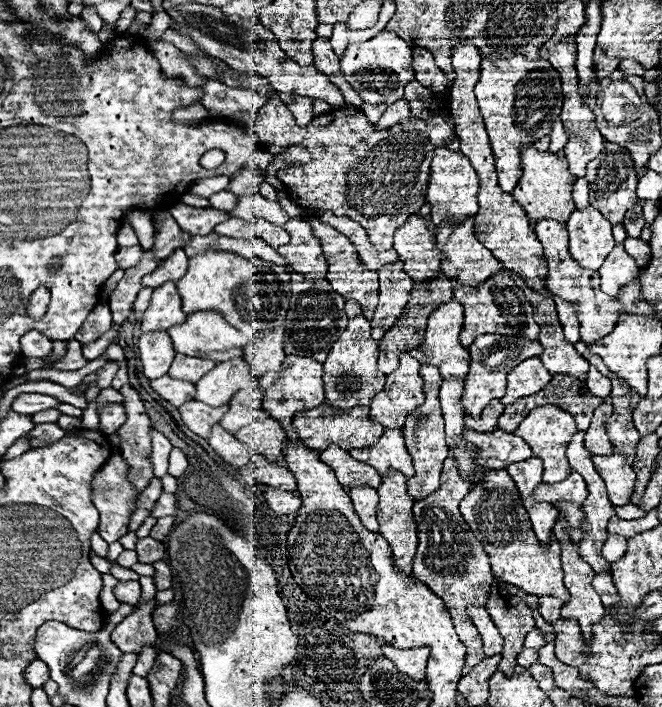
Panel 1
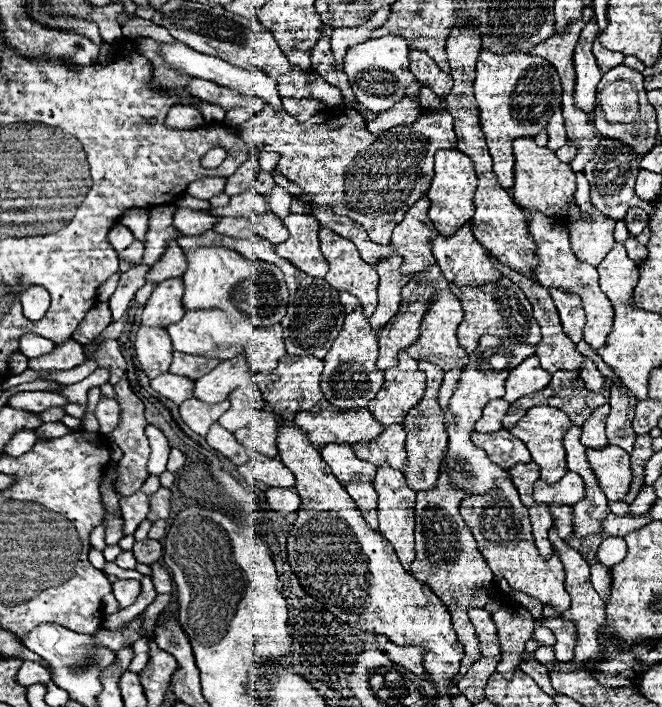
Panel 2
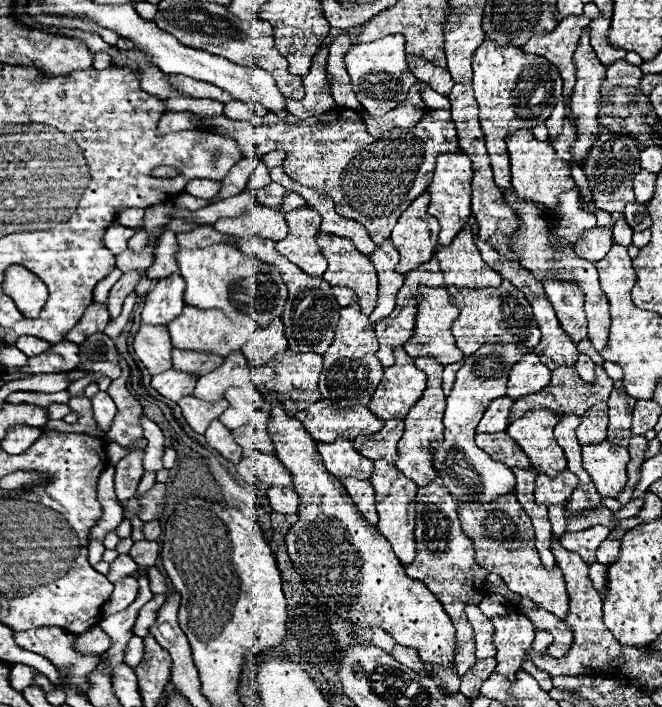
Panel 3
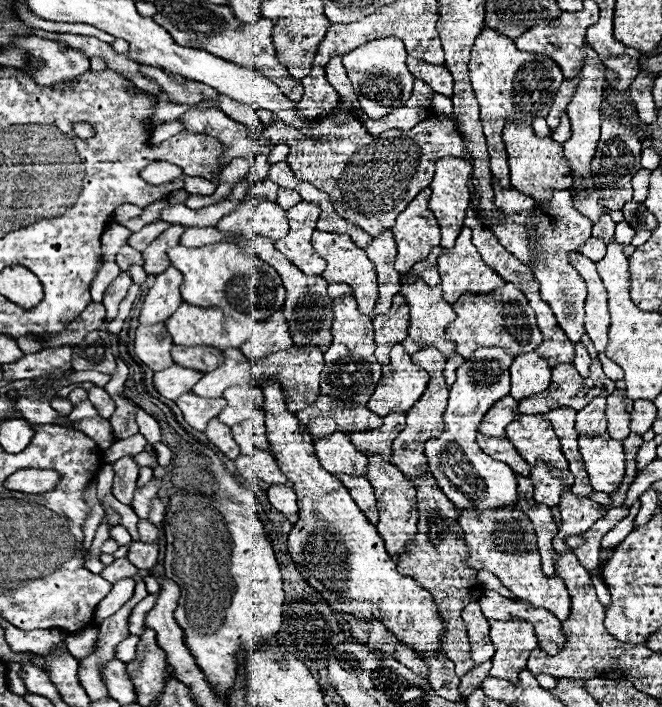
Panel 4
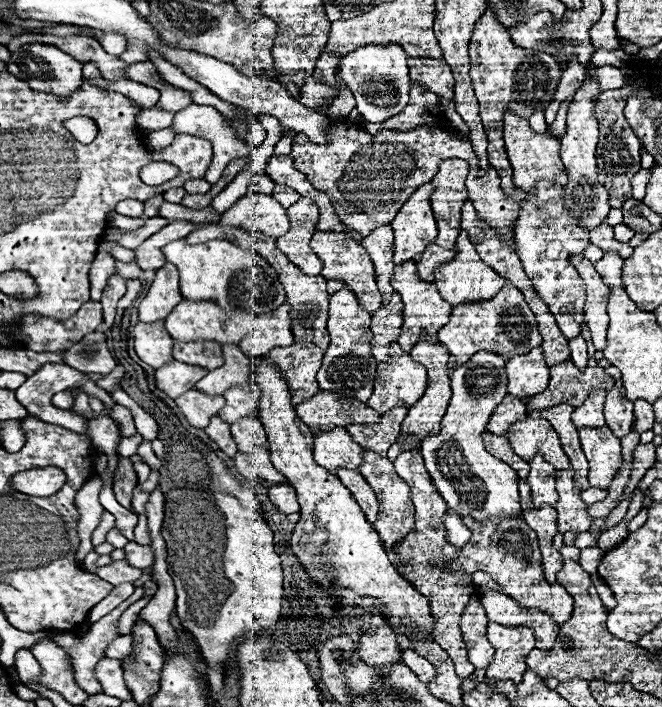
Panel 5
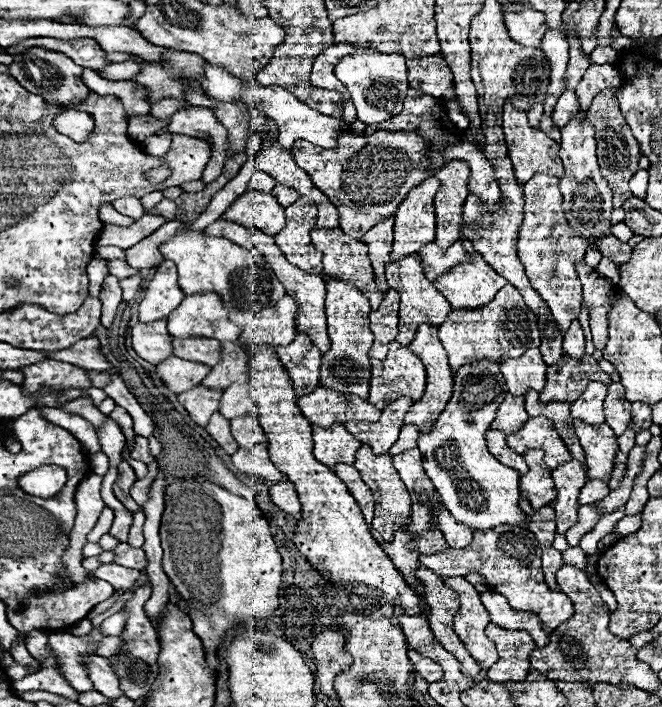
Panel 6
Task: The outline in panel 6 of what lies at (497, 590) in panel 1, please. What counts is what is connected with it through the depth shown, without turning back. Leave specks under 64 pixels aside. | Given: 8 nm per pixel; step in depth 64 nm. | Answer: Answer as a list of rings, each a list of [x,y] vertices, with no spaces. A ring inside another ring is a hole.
[[[496,624],[486,626],[486,634],[498,650],[498,662],[488,670],[488,680],[524,682],[530,672],[528,656],[536,648],[532,636],[526,630],[504,630]]]

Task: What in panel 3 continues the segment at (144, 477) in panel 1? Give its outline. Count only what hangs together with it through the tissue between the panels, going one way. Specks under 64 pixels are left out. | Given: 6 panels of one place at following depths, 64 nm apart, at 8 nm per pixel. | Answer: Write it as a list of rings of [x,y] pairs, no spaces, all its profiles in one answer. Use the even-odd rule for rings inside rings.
[[[120,360],[120,366],[122,366],[122,376],[118,380],[114,380],[108,388],[108,394],[114,398],[118,412],[116,412],[116,418],[114,418],[112,428],[106,434],[106,438],[110,442],[118,442],[120,446],[128,448],[136,440],[142,438],[142,424],[140,424],[142,406],[126,388],[126,382],[128,382],[128,376],[130,376],[128,364],[124,360]],[[128,450],[128,454],[116,464],[116,496],[120,502],[134,496],[144,474],[142,458],[144,450]]]

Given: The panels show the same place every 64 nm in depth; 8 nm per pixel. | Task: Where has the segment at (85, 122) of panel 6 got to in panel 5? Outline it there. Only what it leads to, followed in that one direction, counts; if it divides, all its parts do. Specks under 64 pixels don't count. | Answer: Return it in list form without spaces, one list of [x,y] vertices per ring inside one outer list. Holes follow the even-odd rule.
[[[72,118],[72,120],[64,122],[64,124],[70,130],[70,134],[82,144],[88,144],[88,142],[92,142],[96,138],[96,126],[94,126],[94,122],[90,118]]]

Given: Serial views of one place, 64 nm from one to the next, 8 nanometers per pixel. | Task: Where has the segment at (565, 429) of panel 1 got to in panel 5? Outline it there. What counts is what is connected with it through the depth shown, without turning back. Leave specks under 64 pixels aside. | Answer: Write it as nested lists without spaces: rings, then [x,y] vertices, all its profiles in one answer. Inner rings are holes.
[[[524,418],[510,426],[506,438],[510,440],[514,452],[524,458],[532,460],[536,454],[542,454],[546,462],[550,462],[556,470],[566,470],[570,460],[566,458],[558,434],[544,418]]]

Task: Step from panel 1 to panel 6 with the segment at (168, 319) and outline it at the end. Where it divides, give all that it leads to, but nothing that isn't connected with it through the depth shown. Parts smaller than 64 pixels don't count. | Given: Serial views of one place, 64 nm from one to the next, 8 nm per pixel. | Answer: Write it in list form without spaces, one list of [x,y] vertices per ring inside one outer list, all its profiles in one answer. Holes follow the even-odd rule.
[[[164,260],[156,268],[154,278],[144,290],[144,300],[140,300],[138,304],[140,322],[150,324],[150,322],[166,318],[182,302],[182,298],[184,298],[184,292],[178,286],[176,266],[174,262]]]

